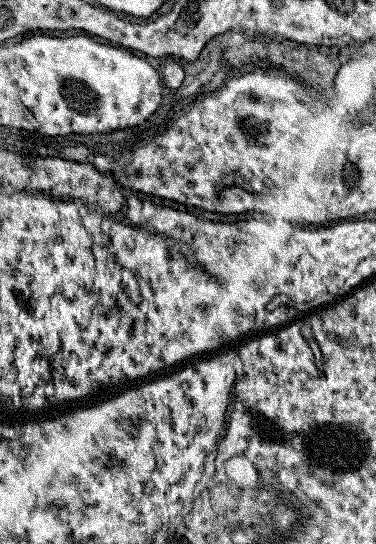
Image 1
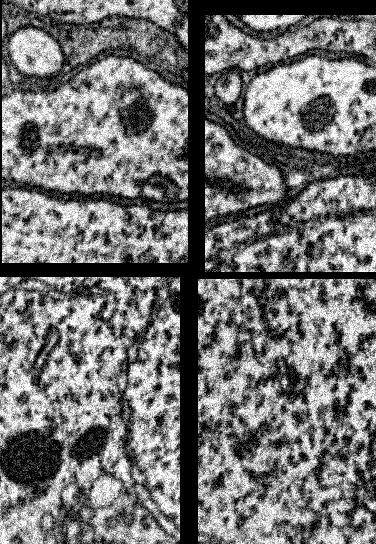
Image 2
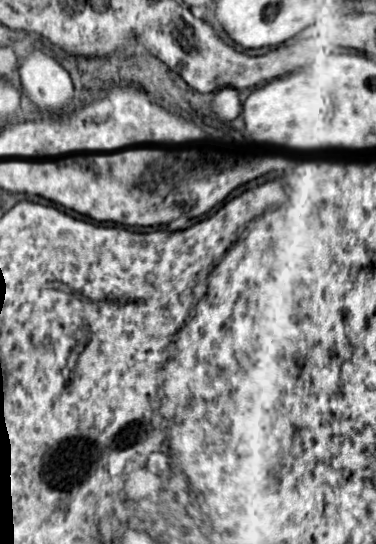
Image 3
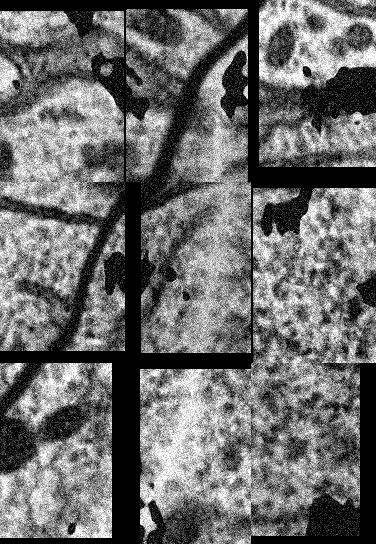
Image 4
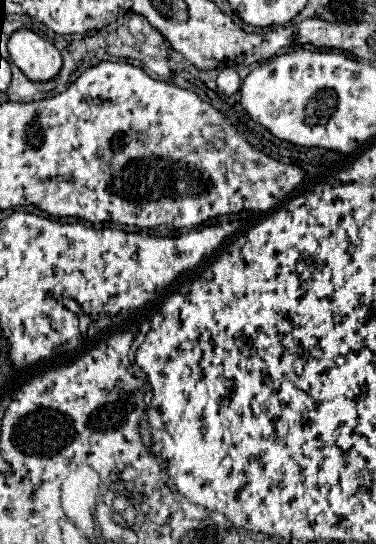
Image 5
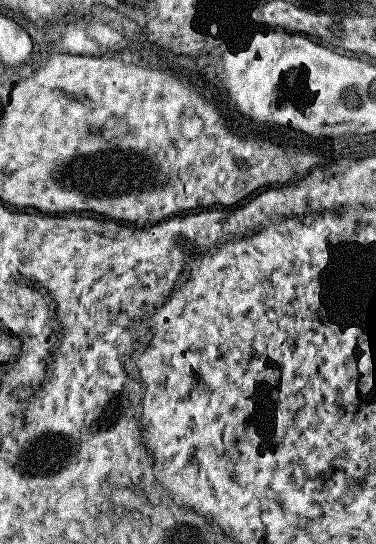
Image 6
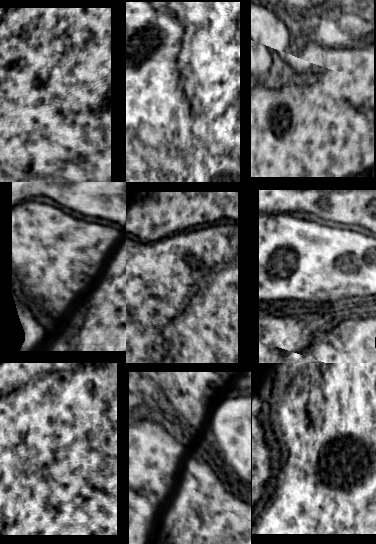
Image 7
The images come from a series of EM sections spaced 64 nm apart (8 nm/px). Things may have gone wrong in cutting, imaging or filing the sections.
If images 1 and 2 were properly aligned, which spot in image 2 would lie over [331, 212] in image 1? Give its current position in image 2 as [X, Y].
[47, 182]

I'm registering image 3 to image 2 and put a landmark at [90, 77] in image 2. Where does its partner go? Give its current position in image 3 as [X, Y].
[100, 115]

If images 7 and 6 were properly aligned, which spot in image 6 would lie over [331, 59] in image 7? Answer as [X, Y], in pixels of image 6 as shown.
[77, 66]

